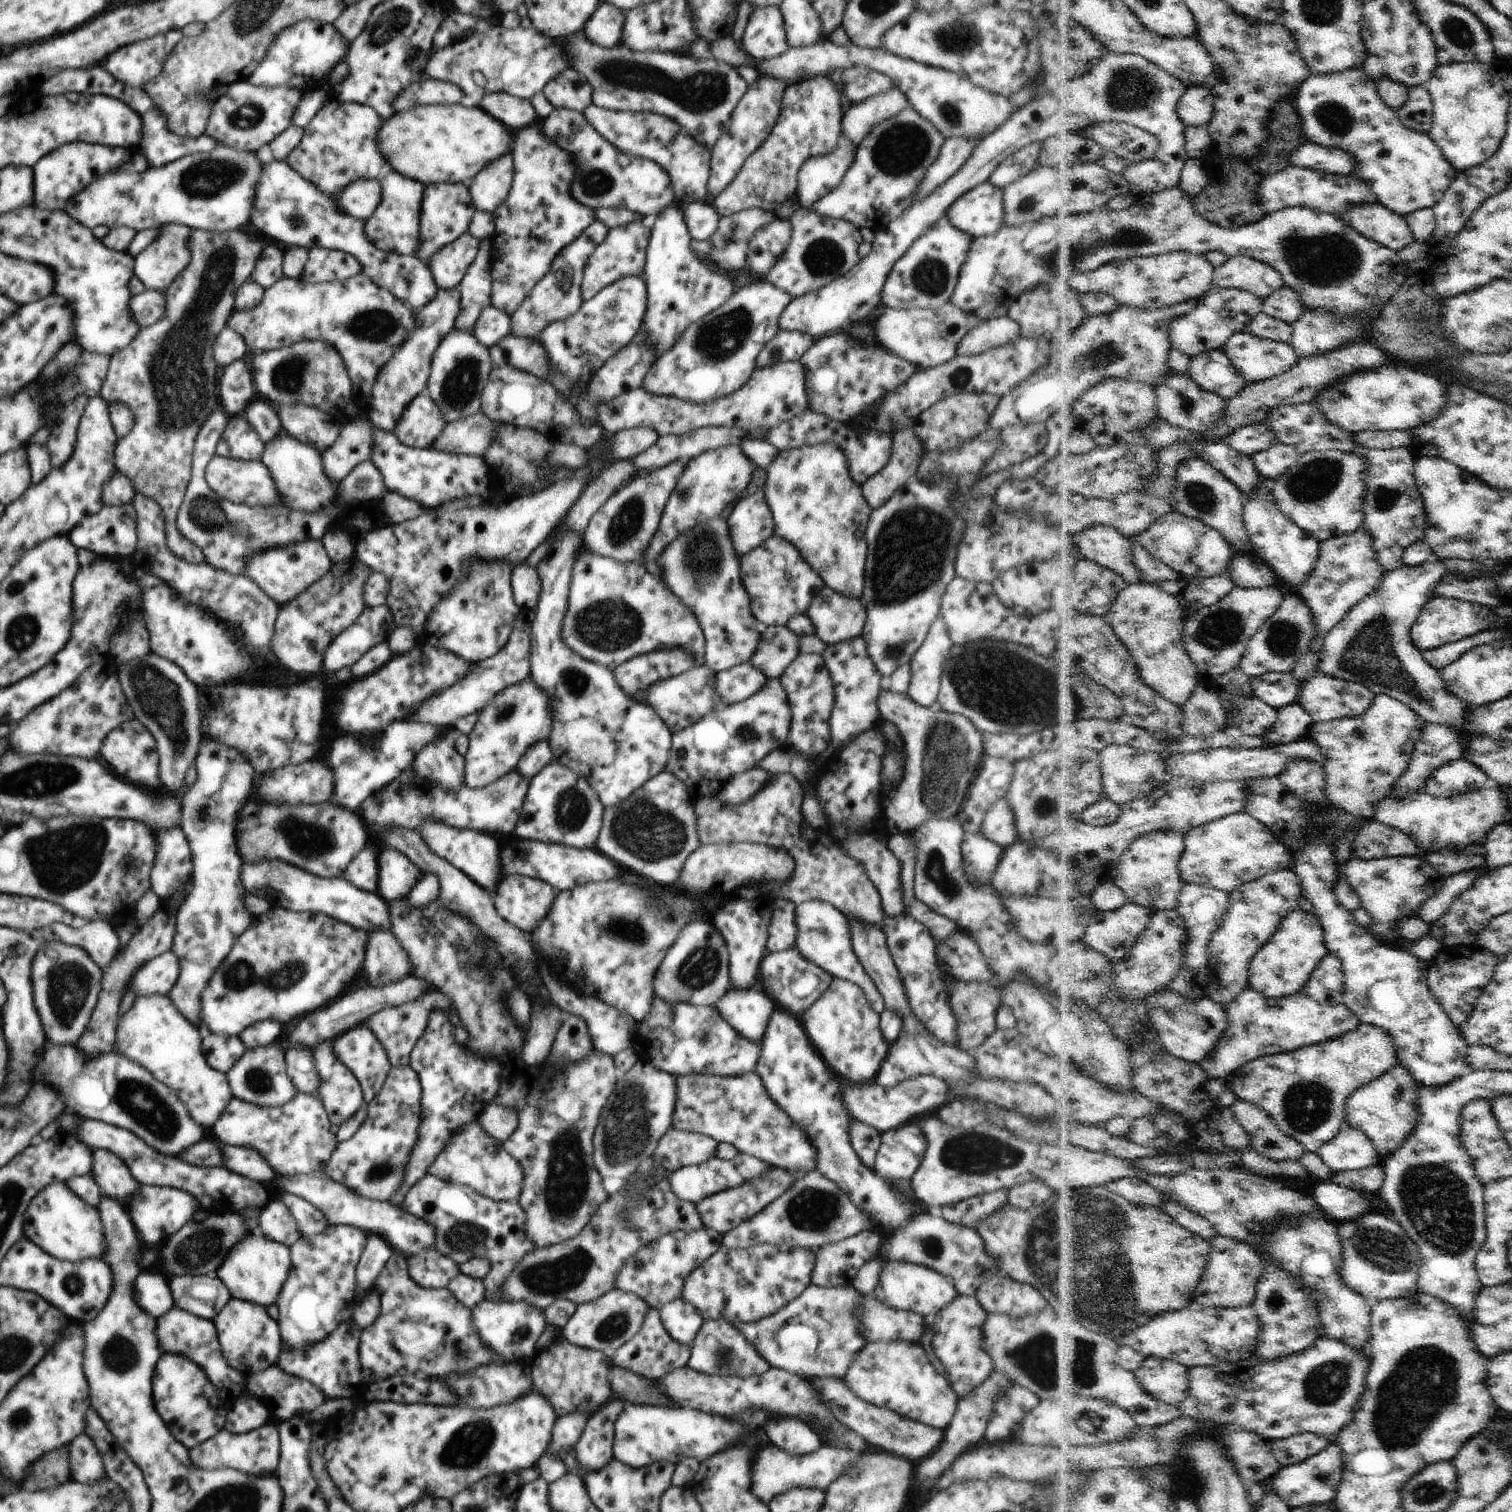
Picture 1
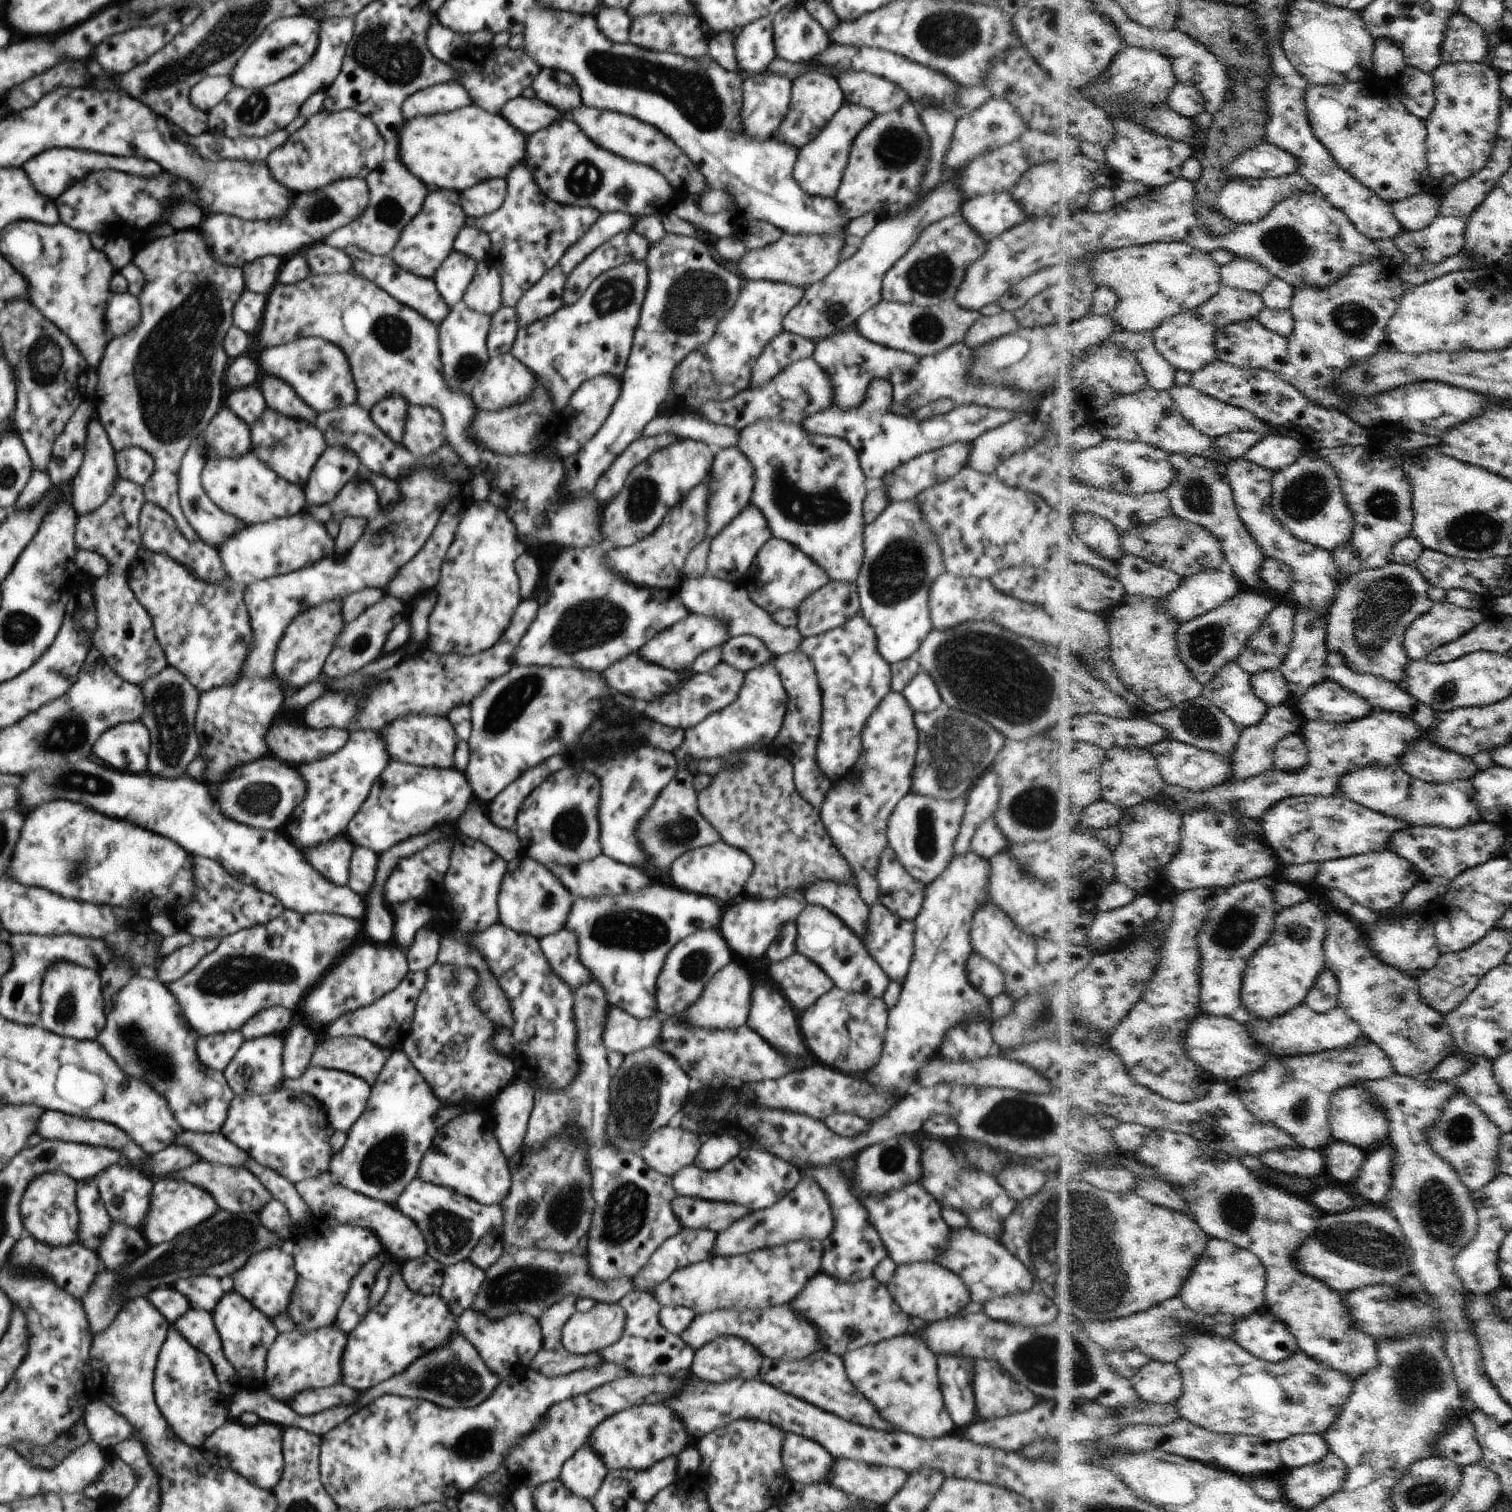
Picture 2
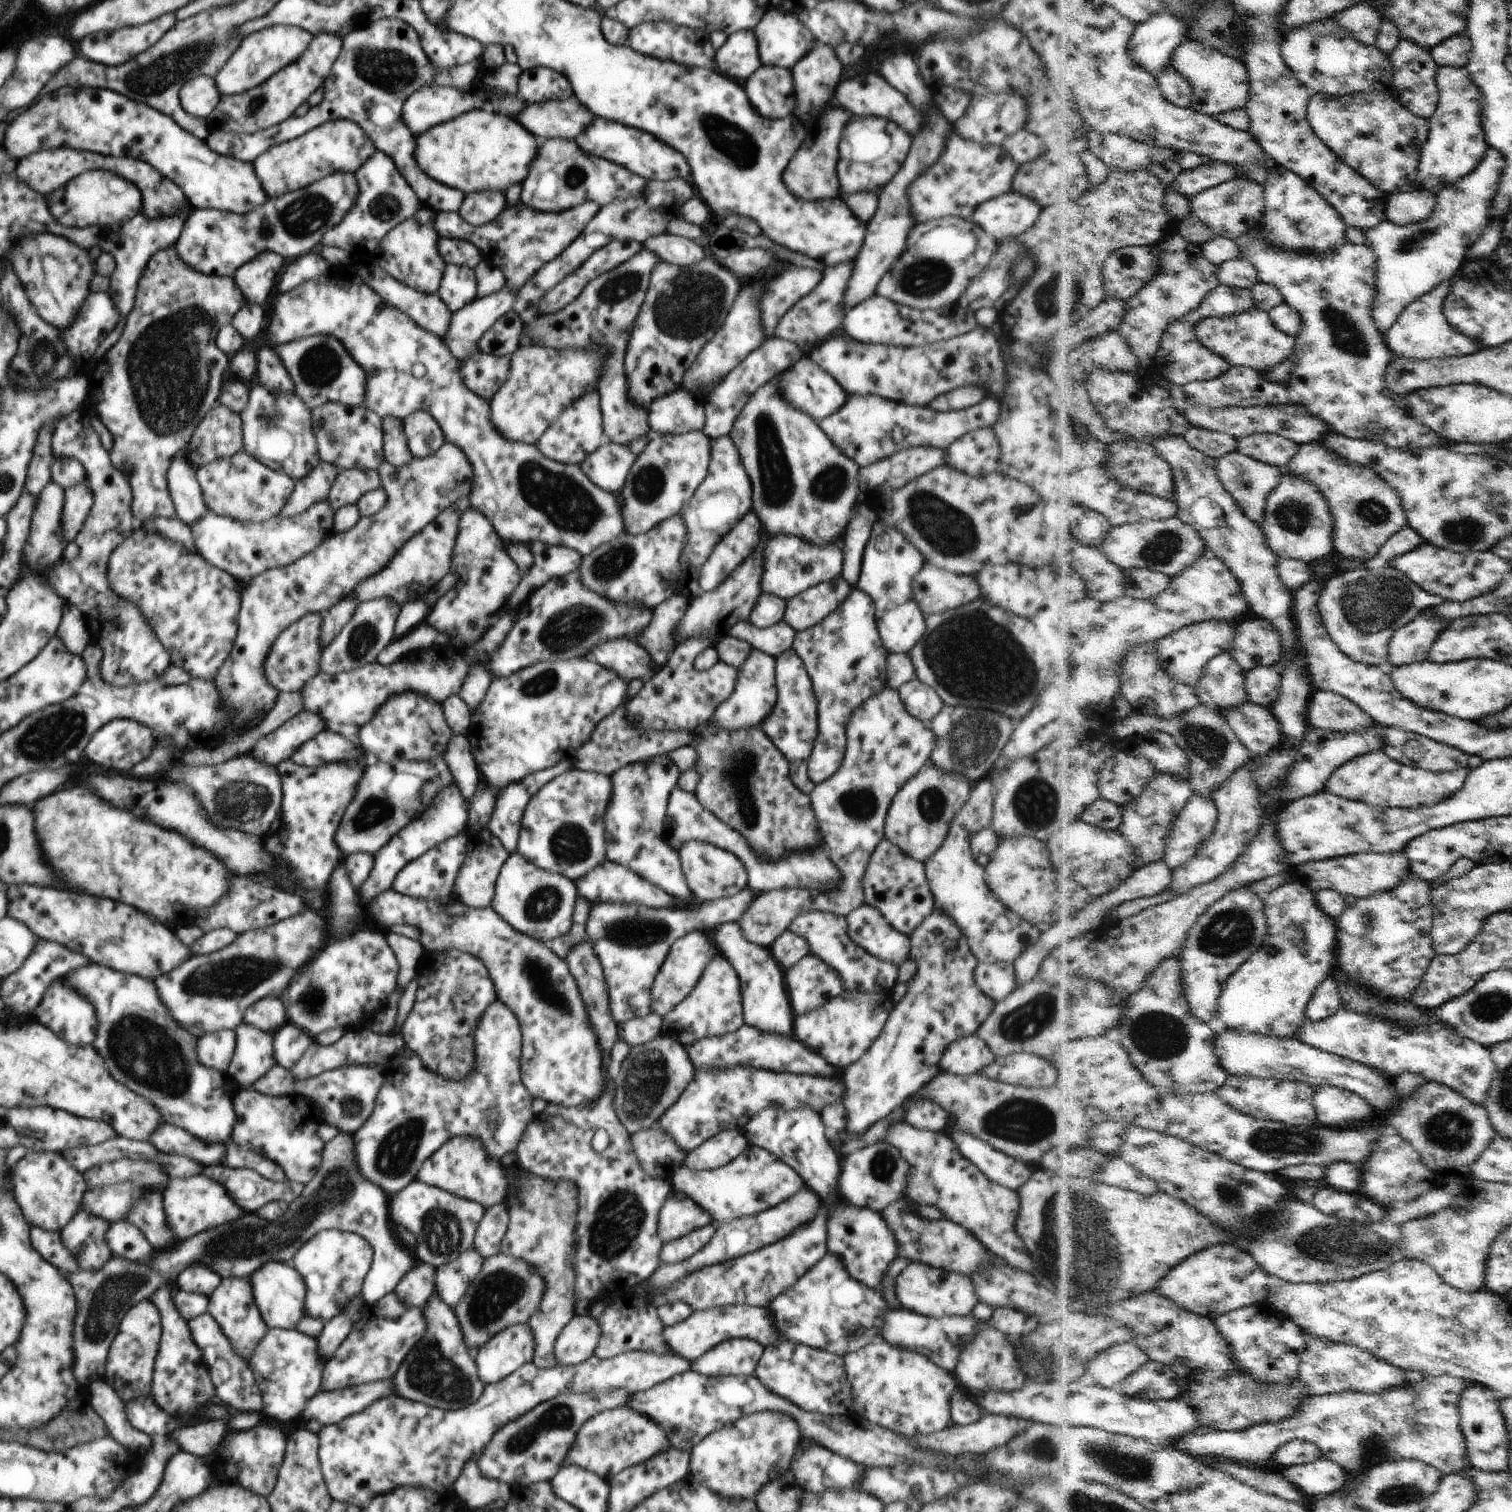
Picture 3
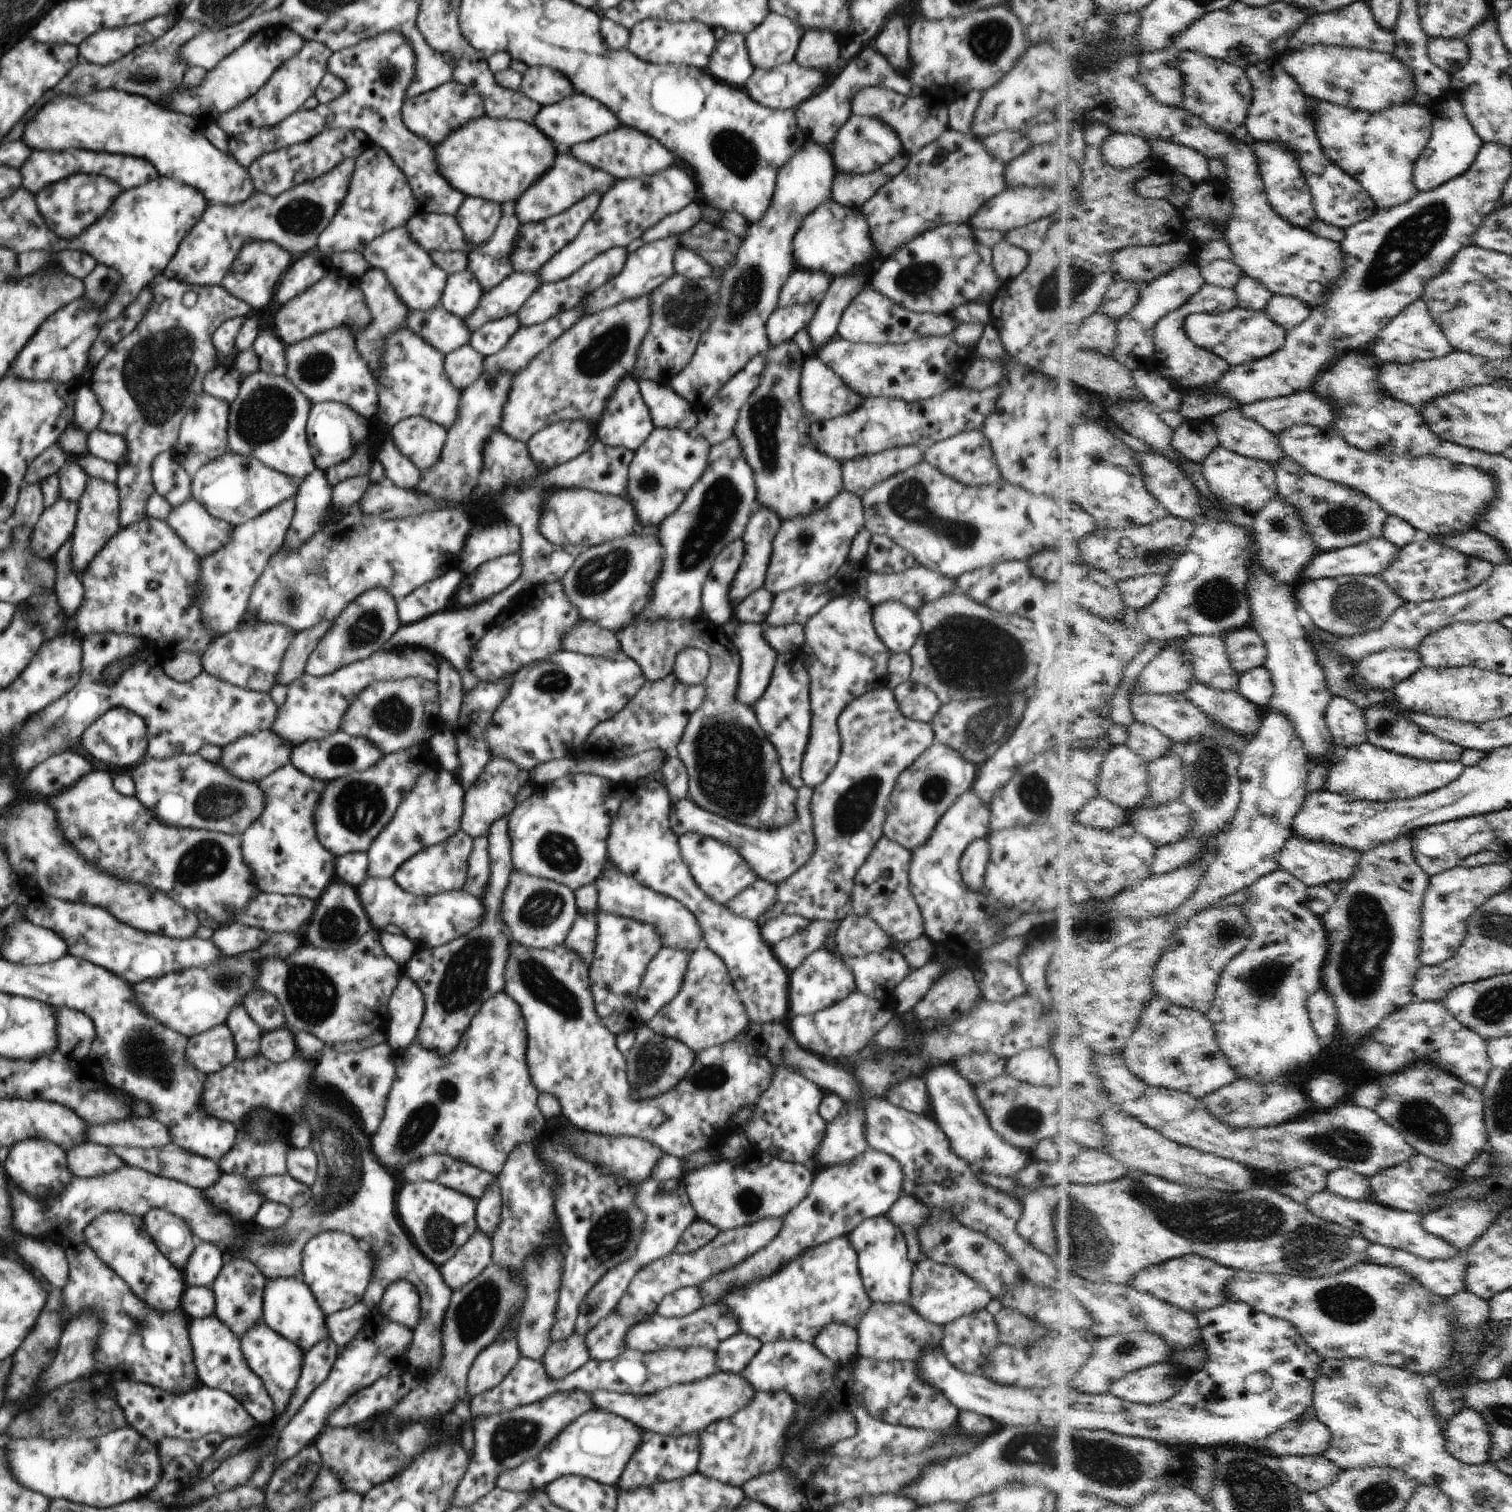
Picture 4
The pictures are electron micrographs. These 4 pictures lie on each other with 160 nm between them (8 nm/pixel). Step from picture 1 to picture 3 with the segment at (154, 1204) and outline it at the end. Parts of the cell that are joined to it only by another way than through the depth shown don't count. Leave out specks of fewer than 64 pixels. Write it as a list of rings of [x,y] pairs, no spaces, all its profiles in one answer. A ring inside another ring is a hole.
[[[202,1174],[183,1179],[173,1178],[168,1180],[161,1195],[163,1196],[167,1225],[176,1241],[225,1225],[244,1214],[244,1211],[237,1206],[233,1198],[230,1198],[222,1184]]]

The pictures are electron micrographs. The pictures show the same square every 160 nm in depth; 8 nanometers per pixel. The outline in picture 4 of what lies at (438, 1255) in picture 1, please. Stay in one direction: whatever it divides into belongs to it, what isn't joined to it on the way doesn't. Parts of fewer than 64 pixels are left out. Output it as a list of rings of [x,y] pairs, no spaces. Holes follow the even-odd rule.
[[[392,1281],[385,1290],[377,1309],[390,1320],[414,1330],[421,1319],[420,1294],[408,1281]]]

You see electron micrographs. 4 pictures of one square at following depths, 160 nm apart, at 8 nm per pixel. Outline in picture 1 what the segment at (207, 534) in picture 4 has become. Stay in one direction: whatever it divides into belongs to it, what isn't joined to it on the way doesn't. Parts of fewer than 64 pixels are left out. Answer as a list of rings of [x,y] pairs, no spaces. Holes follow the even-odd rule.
[[[303,540],[287,547],[271,547],[251,555],[245,563],[245,574],[252,579],[279,606],[296,598],[317,580],[320,580],[333,565],[322,542]]]

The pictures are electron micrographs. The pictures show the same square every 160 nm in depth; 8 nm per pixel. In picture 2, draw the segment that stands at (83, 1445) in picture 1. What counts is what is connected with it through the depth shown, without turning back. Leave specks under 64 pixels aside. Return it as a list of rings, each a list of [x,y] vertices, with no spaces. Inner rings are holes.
[[[110,1452],[109,1457],[109,1463],[104,1465],[97,1480],[95,1478],[95,1481],[83,1490],[88,1498],[105,1499],[106,1502],[104,1496],[112,1494],[112,1496],[118,1496],[117,1500],[121,1501],[132,1492],[136,1484],[136,1476],[132,1474],[130,1466],[124,1464],[117,1456],[112,1458]]]

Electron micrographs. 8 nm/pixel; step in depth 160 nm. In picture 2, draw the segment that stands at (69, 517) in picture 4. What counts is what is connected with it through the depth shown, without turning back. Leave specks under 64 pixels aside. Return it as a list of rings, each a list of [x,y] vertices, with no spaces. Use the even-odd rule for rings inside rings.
[[[92,420],[87,424],[87,437],[85,442],[85,453],[79,471],[72,480],[73,490],[72,506],[78,516],[88,514],[100,508],[113,495],[115,484],[121,479],[115,461],[115,450],[108,440],[106,431],[98,420]]]

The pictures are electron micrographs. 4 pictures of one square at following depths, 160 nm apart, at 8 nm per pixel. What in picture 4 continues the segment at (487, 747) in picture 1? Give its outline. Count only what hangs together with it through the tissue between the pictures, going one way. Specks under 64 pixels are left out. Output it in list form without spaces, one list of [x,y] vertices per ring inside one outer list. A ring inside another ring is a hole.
[[[561,649],[546,660],[523,666],[513,674],[509,691],[494,711],[485,730],[491,758],[509,760],[518,768],[530,772],[539,764],[573,757],[576,755],[574,752],[586,742],[589,730],[623,710],[645,682],[638,663],[622,650],[613,656],[588,656]]]

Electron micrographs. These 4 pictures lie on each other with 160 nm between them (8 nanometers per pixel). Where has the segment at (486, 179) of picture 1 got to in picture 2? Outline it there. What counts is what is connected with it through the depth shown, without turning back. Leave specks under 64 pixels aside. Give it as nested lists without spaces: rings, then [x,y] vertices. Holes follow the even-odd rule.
[[[489,178],[461,191],[460,204],[467,217],[478,220],[497,211],[503,205],[506,193],[506,178]]]

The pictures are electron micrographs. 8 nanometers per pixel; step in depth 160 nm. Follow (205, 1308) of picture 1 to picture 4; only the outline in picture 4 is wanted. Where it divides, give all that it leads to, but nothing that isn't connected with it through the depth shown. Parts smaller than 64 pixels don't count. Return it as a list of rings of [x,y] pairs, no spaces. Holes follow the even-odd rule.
[[[198,1243],[182,1270],[185,1286],[211,1288],[222,1270],[223,1253],[224,1251],[214,1244]]]

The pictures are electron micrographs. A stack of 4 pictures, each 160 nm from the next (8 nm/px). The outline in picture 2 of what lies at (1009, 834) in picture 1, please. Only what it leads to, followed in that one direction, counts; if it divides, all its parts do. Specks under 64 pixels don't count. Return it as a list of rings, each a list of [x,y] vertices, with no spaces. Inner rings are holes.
[[[994,815],[987,818],[973,834],[971,848],[980,856],[990,858],[995,854],[1007,851],[1009,840],[995,821]]]

